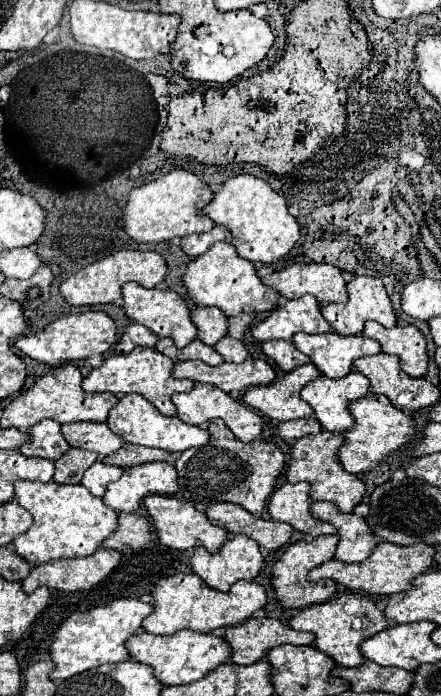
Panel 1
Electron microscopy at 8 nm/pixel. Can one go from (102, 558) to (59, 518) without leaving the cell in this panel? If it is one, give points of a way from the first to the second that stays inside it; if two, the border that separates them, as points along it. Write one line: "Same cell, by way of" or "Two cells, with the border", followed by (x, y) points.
Two cells, with the border (31, 567), (44, 564), (44, 562), (49, 562), (50, 560), (90, 556), (90, 554), (93, 554), (99, 547), (101, 547)

